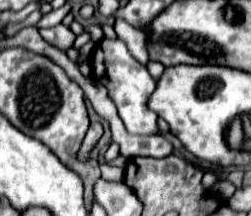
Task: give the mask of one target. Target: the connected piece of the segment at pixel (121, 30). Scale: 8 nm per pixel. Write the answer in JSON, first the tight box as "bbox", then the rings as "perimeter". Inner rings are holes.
{"bbox":[114,18,150,64],"perimeter":[[[116,18],[114,30],[116,30],[118,38],[126,42],[130,54],[132,54],[140,64],[148,64],[148,60],[150,60],[150,58],[148,58],[148,48],[146,48],[148,36],[146,36],[142,30],[126,24],[126,20],[122,20],[122,18]]]}

